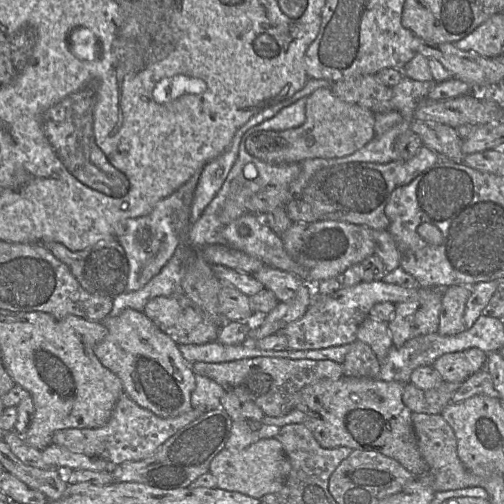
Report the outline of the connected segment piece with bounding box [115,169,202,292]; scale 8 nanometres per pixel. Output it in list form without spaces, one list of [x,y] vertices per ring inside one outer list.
[[[202,169],[171,195],[160,200],[151,213],[121,221],[116,227],[115,237],[123,247],[129,264],[129,274],[126,290],[137,291],[145,286],[170,261],[179,244],[173,228],[173,212],[182,205],[190,205]]]

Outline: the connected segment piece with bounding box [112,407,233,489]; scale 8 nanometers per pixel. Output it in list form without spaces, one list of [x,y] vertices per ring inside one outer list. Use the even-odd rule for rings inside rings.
[[[218,407],[207,410],[178,430],[151,456],[113,466],[114,482],[137,482],[161,489],[187,488],[201,475],[209,472],[212,459],[224,449],[230,436],[232,419]]]

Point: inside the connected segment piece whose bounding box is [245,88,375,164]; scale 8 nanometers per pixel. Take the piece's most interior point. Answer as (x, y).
(333, 128)

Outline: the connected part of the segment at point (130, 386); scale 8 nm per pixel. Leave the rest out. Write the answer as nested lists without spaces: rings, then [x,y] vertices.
[[[126,308],[117,316],[108,315],[102,323],[108,333],[95,346],[94,353],[99,361],[122,381],[124,392],[134,402],[161,418],[177,417],[193,408],[191,394],[196,387],[196,380],[191,365],[183,358],[178,344],[161,331],[144,312]]]

